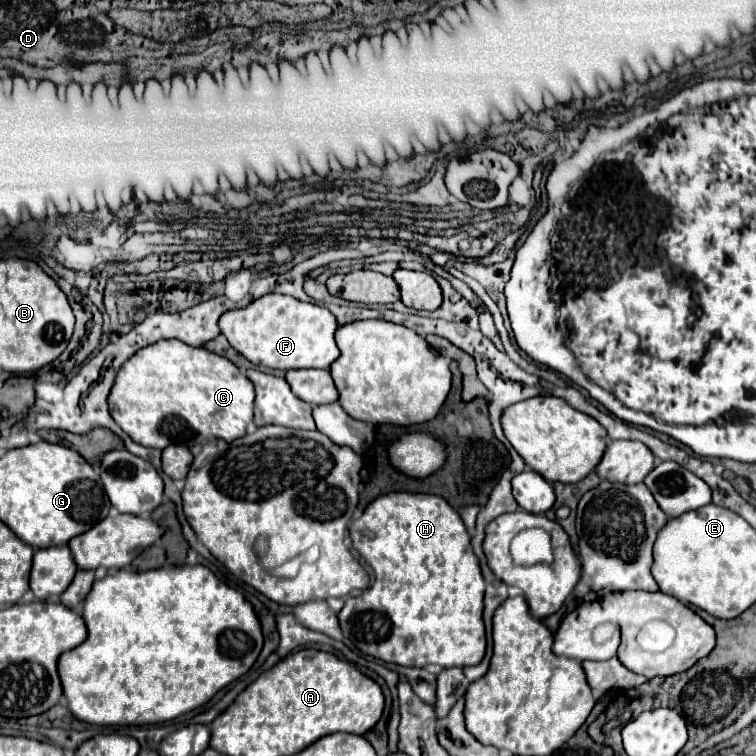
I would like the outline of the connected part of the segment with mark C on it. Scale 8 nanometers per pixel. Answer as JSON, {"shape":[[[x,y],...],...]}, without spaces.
{"shape":[[[163,339],[153,345],[143,347],[133,355],[133,359],[125,361],[119,369],[115,385],[109,395],[111,415],[117,425],[139,445],[165,449],[169,445],[185,445],[195,447],[213,437],[223,441],[239,439],[247,433],[247,425],[253,421],[253,401],[255,401],[255,387],[235,367],[229,359],[207,351],[205,347],[191,347],[177,339]]]}

